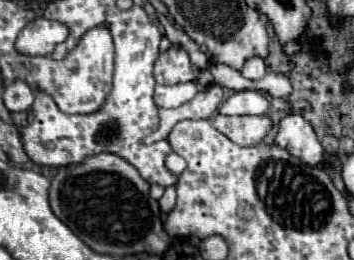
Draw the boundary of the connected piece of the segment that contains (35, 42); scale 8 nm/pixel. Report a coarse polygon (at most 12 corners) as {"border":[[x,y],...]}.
{"border":[[36,17],[20,31],[16,51],[50,55],[68,37],[66,25]]}

